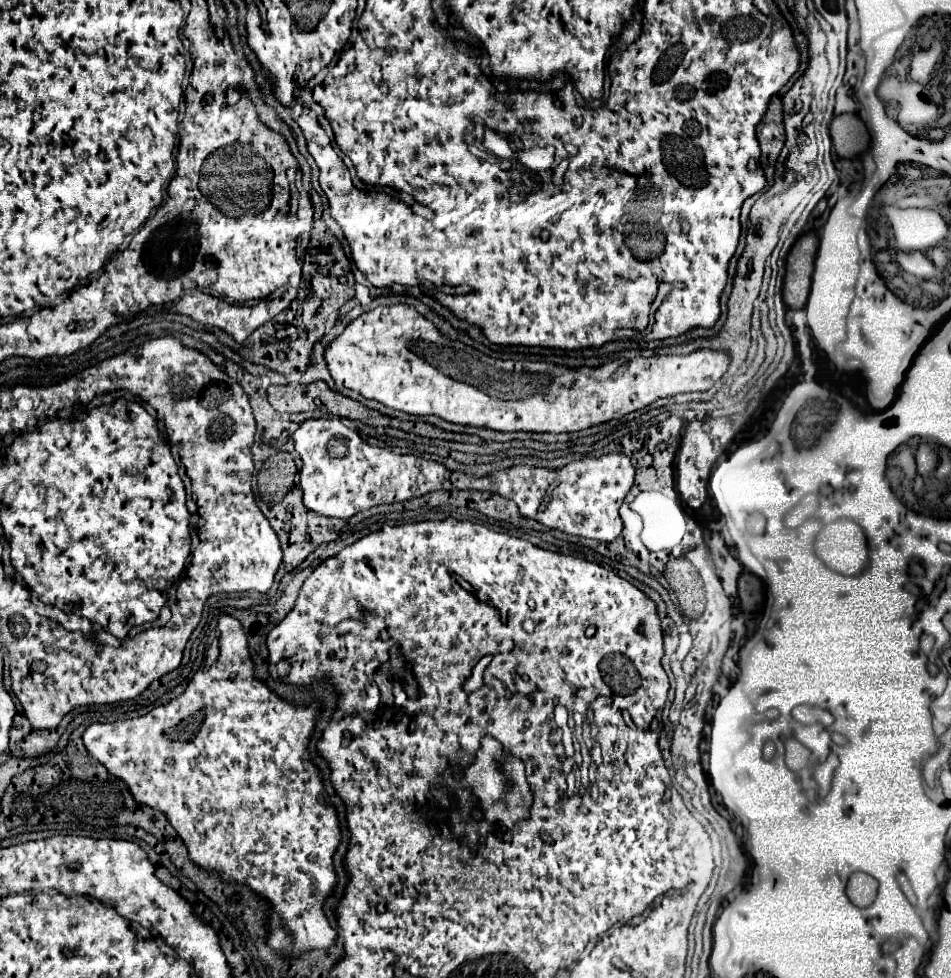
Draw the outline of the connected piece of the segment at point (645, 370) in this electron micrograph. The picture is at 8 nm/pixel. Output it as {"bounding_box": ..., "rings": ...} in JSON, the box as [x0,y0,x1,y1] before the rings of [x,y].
{"bounding_box":[324,306,728,432],"rings":[[[378,306],[346,326],[346,330],[324,352],[328,370],[336,386],[350,388],[364,398],[378,400],[390,408],[414,414],[414,416],[438,416],[442,420],[480,426],[496,432],[574,432],[584,430],[608,420],[622,418],[630,412],[642,410],[658,398],[674,396],[680,392],[700,392],[714,386],[714,382],[728,370],[728,354],[724,350],[696,350],[688,356],[652,356],[634,358],[630,362],[606,362],[600,368],[570,370],[550,362],[526,362],[526,360],[496,360],[486,358],[474,348],[444,338],[438,328],[420,316],[412,306]]]}

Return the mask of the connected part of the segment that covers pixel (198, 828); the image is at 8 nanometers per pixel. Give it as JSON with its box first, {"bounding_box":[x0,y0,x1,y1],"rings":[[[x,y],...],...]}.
{"bounding_box":[84,616,340,956],"rings":[[[222,616],[218,620],[218,632],[220,632],[220,656],[212,666],[202,666],[196,676],[190,680],[186,686],[184,694],[178,698],[170,700],[166,706],[160,706],[144,716],[118,720],[108,723],[93,723],[84,732],[84,744],[92,756],[96,756],[110,774],[116,774],[116,778],[124,778],[128,782],[136,802],[148,804],[152,808],[158,808],[166,812],[170,824],[176,828],[178,836],[184,840],[192,862],[200,864],[206,870],[218,870],[224,880],[234,880],[234,882],[244,882],[250,886],[254,892],[260,896],[268,898],[272,902],[270,910],[270,920],[268,920],[268,944],[274,950],[284,950],[288,956],[298,956],[304,950],[314,950],[314,948],[328,948],[336,940],[336,930],[328,924],[328,918],[322,910],[322,904],[326,896],[332,894],[336,886],[336,872],[332,866],[332,856],[340,844],[340,824],[338,816],[334,810],[324,810],[322,802],[318,802],[318,796],[324,792],[322,778],[318,774],[318,768],[312,764],[312,758],[306,750],[308,738],[314,728],[314,720],[318,714],[318,706],[308,706],[308,708],[298,708],[292,704],[286,704],[280,700],[266,684],[254,678],[252,674],[252,660],[248,652],[248,642],[244,636],[244,630],[240,624],[234,622],[232,616]]]}

